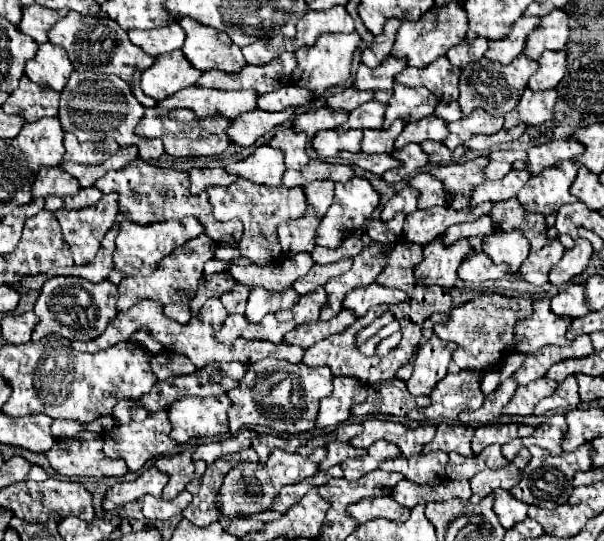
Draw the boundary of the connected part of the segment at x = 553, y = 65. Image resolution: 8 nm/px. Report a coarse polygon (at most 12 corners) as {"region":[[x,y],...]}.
{"region":[[545,51],[529,79],[533,91],[553,89],[567,71],[567,51]]}

